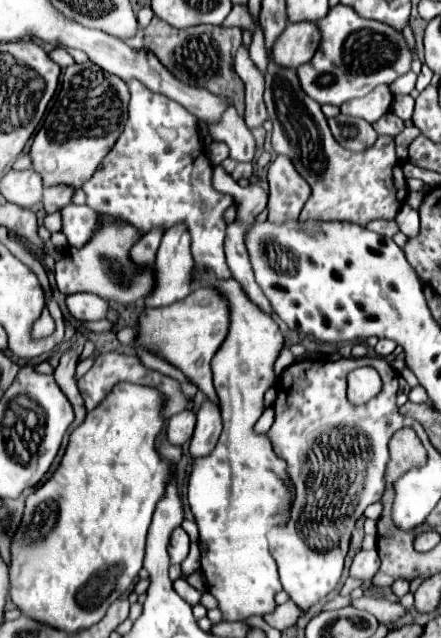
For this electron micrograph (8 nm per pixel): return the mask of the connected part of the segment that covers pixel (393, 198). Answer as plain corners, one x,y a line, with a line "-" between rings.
268,62
264,102
274,124
274,152
288,156
312,188
312,196
300,212
302,220
394,220
408,196
408,188
402,174
402,164
394,154
396,150
392,136
378,136
376,144
364,152
350,152
342,148
332,138
320,104
306,96
300,88
296,70
278,68
274,62

